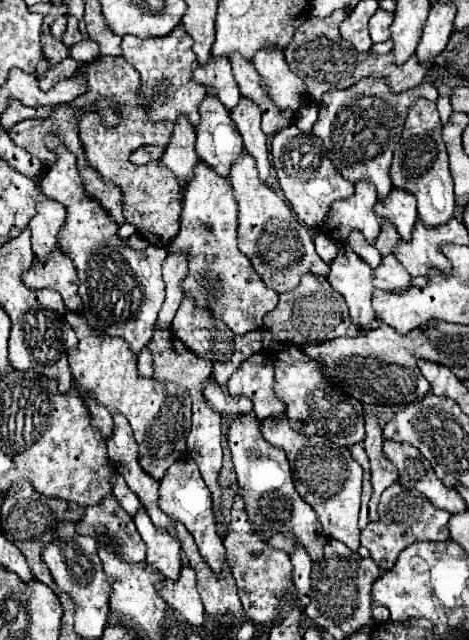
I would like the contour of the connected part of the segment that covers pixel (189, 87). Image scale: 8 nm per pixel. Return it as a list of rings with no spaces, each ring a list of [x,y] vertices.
[[[181,24],[163,38],[141,40],[137,36],[123,36],[123,58],[141,74],[143,88],[139,88],[139,100],[143,100],[143,108],[147,108],[147,118],[151,122],[167,120],[175,124],[179,116],[185,116],[193,126],[199,126],[199,106],[207,96],[207,90],[203,90],[191,76],[195,64],[191,46],[193,40]]]

